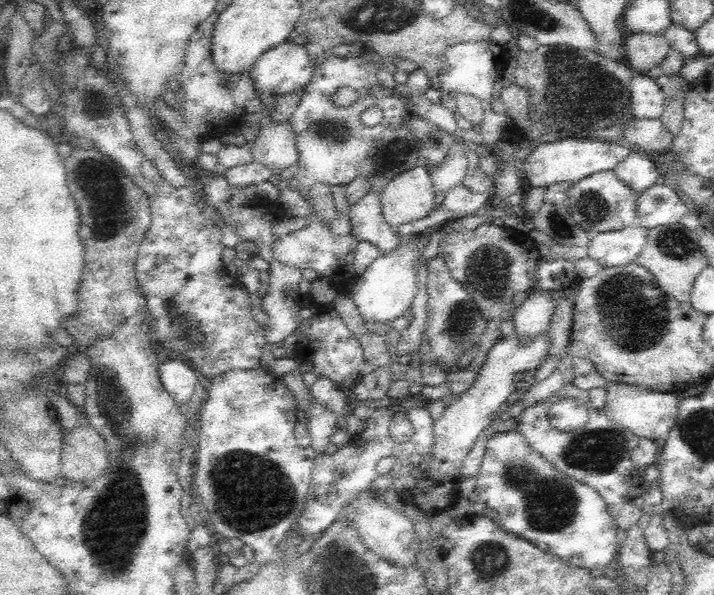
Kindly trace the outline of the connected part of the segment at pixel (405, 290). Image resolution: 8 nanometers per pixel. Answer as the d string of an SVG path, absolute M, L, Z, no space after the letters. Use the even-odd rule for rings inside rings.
M403 243L388 254L375 258L350 290L357 310L366 321L392 322L408 312L418 292L418 251L414 243Z

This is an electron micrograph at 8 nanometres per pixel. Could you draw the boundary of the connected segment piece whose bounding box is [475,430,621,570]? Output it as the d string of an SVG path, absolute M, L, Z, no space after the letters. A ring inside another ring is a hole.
M508 430L508 432L494 431L490 435L490 438L487 440L480 470L475 479L477 481L475 493L478 494L478 498L486 504L486 508L488 508L488 510L485 510L486 516L490 516L490 518L496 522L496 527L506 530L506 532L512 532L512 534L516 534L516 536L522 536L522 538L525 538L531 544L534 544L534 546L538 546L540 550L552 552L552 554L560 556L562 560L570 562L572 566L584 566L584 568L590 568L590 570L592 570L592 568L606 568L606 566L613 566L616 563L616 558L621 548L621 543L616 537L618 526L616 525L614 517L610 515L608 505L606 505L604 498L602 498L594 488L574 478L568 478L568 476L562 474L562 472L558 472L558 470L556 470L556 468L554 468L554 466L552 466L552 464L550 464L550 462L548 462L540 453L532 450L526 437L522 436L522 434L518 434L516 430Z

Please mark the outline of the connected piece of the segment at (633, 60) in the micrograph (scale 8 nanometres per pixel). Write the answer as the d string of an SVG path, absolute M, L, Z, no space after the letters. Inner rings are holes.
M625 34L623 61L637 74L646 74L658 66L670 52L664 34Z

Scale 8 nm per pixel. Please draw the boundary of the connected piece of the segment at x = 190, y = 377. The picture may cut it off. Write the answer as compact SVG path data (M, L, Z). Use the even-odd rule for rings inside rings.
M168 360L160 364L159 379L172 399L176 401L176 405L186 404L188 400L196 398L198 378L188 364L180 360Z

